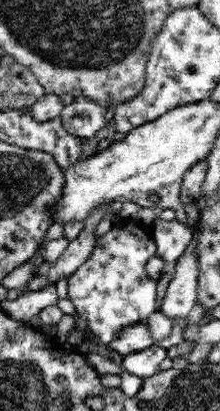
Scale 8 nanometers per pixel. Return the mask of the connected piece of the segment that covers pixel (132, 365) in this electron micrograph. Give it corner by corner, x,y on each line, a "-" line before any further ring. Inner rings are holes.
154,344
140,352
123,356
121,367
130,374
144,379
154,376
156,372
160,371
162,360
172,355
173,353
170,351

